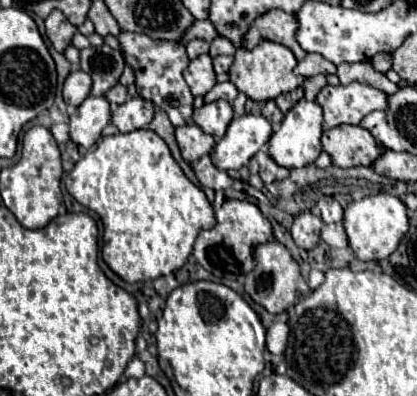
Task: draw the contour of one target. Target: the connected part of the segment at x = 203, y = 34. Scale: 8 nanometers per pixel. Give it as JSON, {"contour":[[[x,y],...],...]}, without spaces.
{"contour":[[[194,20],[190,30],[186,30],[186,34],[182,36],[180,42],[188,44],[194,38],[202,38],[206,42],[212,42],[216,36],[218,36],[218,32],[216,32],[216,28],[214,28],[214,24],[210,20]]]}

